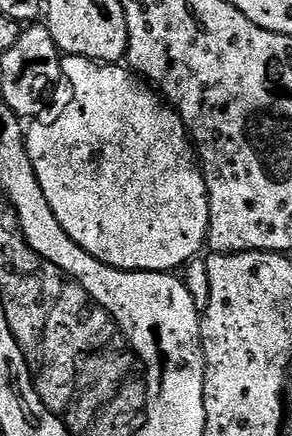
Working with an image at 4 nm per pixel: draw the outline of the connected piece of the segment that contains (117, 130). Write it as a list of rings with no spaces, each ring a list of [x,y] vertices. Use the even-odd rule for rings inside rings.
[[[64,57],[61,62],[63,68],[63,78],[65,82],[71,85],[71,103],[56,116],[52,122],[43,122],[44,120],[35,120],[26,127],[25,145],[27,147],[27,155],[33,164],[33,172],[39,181],[41,192],[45,196],[45,200],[49,204],[49,208],[53,212],[53,216],[57,220],[57,224],[61,224],[61,228],[80,246],[85,252],[89,252],[89,256],[93,256],[99,262],[103,262],[107,266],[112,266],[118,270],[154,270],[156,272],[175,272],[178,266],[183,266],[199,249],[204,249],[207,241],[207,229],[209,228],[209,196],[207,195],[207,185],[203,179],[203,168],[199,165],[199,160],[195,152],[195,147],[191,141],[191,135],[188,134],[183,121],[179,119],[179,115],[174,109],[154,89],[148,88],[130,69],[124,68],[119,64],[104,64],[102,62],[91,61],[88,58],[80,57]]]

